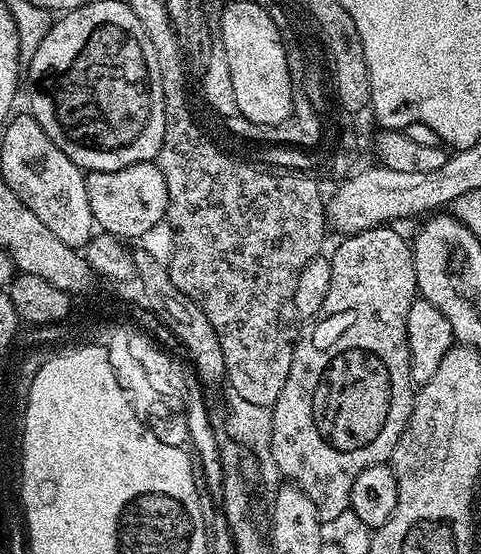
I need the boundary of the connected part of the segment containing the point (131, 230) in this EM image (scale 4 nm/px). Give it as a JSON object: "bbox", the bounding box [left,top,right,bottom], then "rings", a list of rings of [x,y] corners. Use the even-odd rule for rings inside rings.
{"bbox":[85,161,169,239],"rings":[[[140,161],[119,171],[86,172],[85,182],[87,199],[91,202],[91,215],[98,230],[122,239],[139,239],[143,231],[166,220],[169,200],[160,164]]]}

